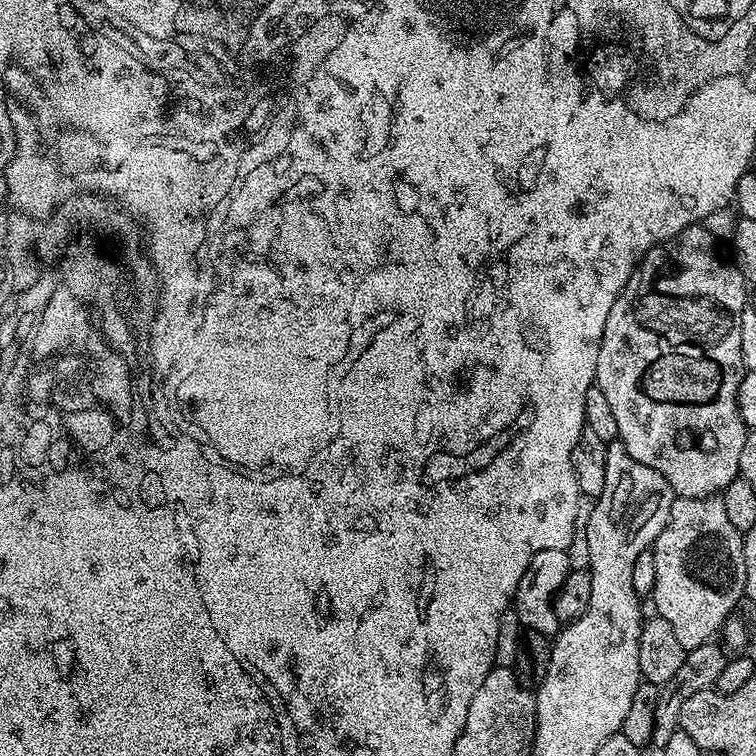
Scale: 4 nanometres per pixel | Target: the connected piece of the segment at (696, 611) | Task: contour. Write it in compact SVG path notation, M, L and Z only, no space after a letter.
M719 495L682 496L673 499L670 518L650 550L654 554L654 567L658 569L650 597L651 603L656 603L655 615L670 622L670 627L674 629L674 634L684 649L701 648L715 637L712 636L715 632L717 635L723 629L725 620L735 613L732 611L735 610L736 603L745 599L746 558L742 533L730 523L726 506Z

